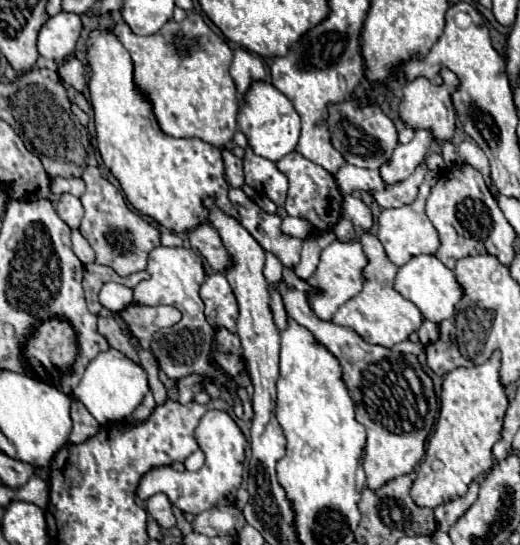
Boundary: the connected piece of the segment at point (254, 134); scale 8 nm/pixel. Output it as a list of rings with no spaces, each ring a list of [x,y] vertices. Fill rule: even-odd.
[[[265,80],[251,82],[249,90],[243,94],[241,108],[237,114],[237,124],[239,124],[239,130],[247,136],[251,150],[257,156],[263,156],[273,162],[293,152],[295,144],[299,142],[299,128],[301,128],[299,114],[295,112],[289,98],[281,94],[271,82],[265,82]]]

